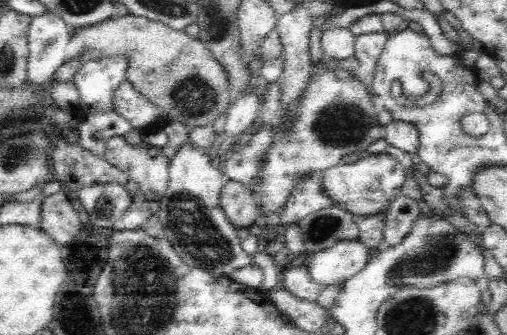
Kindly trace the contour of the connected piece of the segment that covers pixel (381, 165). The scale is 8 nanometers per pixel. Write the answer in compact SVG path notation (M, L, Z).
M387 153L369 154L356 163L323 170L319 176L324 193L336 201L338 207L350 210L353 217L357 215L377 215L389 208L394 197L401 195L401 187L405 183L405 168L397 159Z

